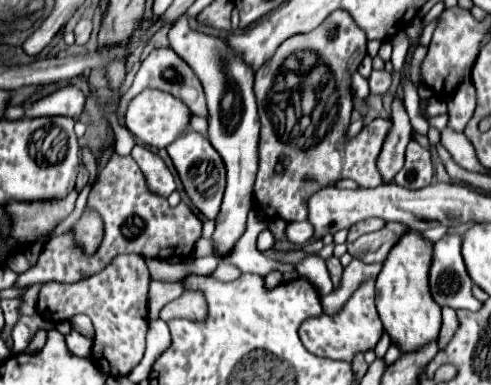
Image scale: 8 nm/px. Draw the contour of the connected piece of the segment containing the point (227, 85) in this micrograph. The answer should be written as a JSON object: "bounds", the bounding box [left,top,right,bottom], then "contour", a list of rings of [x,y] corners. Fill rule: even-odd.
{"bounds":[168,16,260,256],"contour":[[[186,16],[174,22],[172,30],[168,32],[168,42],[170,48],[176,50],[176,54],[188,62],[188,66],[192,66],[204,86],[208,104],[208,140],[226,166],[226,192],[216,218],[212,246],[216,256],[228,256],[246,230],[246,216],[252,208],[252,186],[258,172],[260,120],[254,98],[254,72],[240,58],[236,58],[226,40],[190,30]]]}

